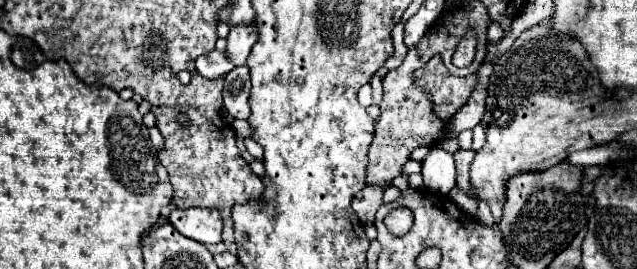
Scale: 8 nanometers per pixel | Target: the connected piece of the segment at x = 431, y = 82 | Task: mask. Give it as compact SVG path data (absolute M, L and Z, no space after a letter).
M434 56L430 62L426 62L420 70L414 72L416 84L424 88L432 100L434 114L442 120L448 120L454 116L470 98L474 86L476 86L476 76L468 78L456 78L452 76L442 58Z

